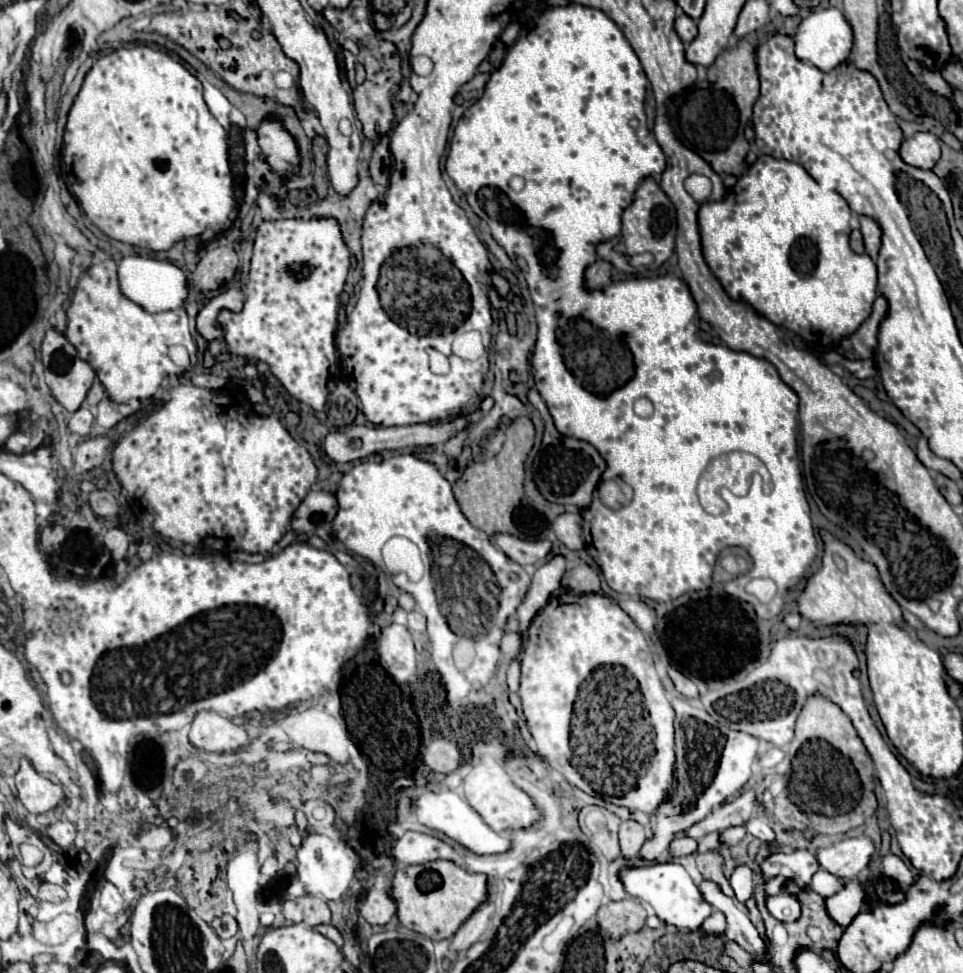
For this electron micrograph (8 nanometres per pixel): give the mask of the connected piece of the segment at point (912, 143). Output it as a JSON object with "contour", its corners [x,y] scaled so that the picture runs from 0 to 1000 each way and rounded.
{"contour":[[[952,136],[946,142],[938,144],[934,158],[942,169],[967,175],[977,162],[976,146],[967,136]]]}

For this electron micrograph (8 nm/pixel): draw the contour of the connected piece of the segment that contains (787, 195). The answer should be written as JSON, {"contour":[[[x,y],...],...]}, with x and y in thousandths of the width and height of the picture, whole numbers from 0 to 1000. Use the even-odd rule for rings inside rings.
{"contour":[[[788,160],[778,173],[776,173],[776,177],[765,185],[765,189],[755,197],[755,201],[749,206],[749,208],[730,208],[728,210],[728,214],[726,214],[726,238],[728,238],[728,253],[730,253],[730,265],[732,265],[732,269],[736,271],[736,275],[738,275],[738,280],[740,280],[740,284],[749,290],[749,294],[751,294],[751,298],[757,302],[757,306],[761,306],[761,308],[767,308],[767,310],[774,310],[774,312],[778,312],[788,325],[792,325],[792,327],[796,327],[799,331],[803,331],[803,333],[807,333],[807,335],[813,335],[813,337],[817,337],[817,339],[821,339],[821,341],[826,341],[840,358],[844,358],[844,360],[848,360],[848,362],[853,362],[853,364],[857,364],[857,362],[861,362],[863,358],[867,358],[875,347],[880,347],[880,345],[884,345],[902,325],[904,325],[904,319],[907,319],[907,310],[909,310],[909,306],[911,306],[911,273],[909,273],[909,269],[900,263],[900,261],[888,261],[886,257],[884,257],[884,253],[882,253],[882,242],[885,237],[884,233],[884,225],[888,221],[885,216],[882,216],[882,212],[880,212],[880,208],[877,208],[877,203],[873,201],[873,199],[869,199],[869,195],[865,195],[863,193],[863,183],[861,183],[861,187],[848,187],[844,181],[840,181],[838,177],[836,177],[836,173],[832,171],[832,169],[826,169],[826,166],[819,166],[819,164],[807,164],[807,162],[803,162],[803,160]]]}

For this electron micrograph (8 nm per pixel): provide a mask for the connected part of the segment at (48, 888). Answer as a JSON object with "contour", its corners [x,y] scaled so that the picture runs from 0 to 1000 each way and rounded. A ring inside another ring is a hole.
{"contour":[[[45,906],[43,913],[40,913],[40,925],[53,925],[53,927],[59,927],[67,921],[65,913],[59,913],[57,909],[51,909],[51,906]]]}

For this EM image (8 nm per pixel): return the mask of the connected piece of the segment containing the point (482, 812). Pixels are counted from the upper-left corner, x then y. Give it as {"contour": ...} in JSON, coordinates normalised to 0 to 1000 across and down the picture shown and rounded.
{"contour":[[[502,777],[499,783],[489,789],[489,793],[481,802],[481,810],[483,810],[487,828],[514,855],[522,855],[529,851],[549,851],[553,845],[560,843],[560,832],[553,828],[553,822],[529,802],[522,787],[516,781],[512,781],[510,777]]]}

